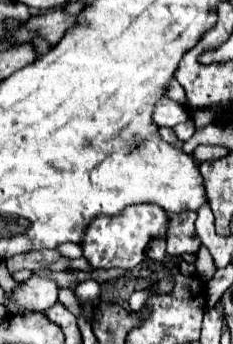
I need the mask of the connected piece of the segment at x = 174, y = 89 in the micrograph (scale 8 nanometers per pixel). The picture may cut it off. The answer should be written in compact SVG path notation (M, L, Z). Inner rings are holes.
M173 79L171 83L169 83L169 87L167 87L167 95L173 99L173 101L179 101L179 103L183 103L183 105L187 105L187 99L185 99L185 91L183 91L183 87Z

